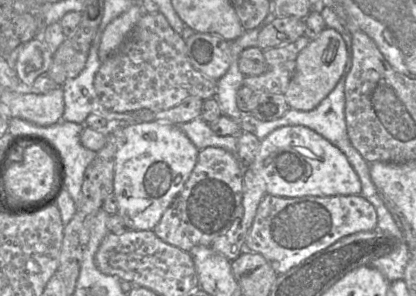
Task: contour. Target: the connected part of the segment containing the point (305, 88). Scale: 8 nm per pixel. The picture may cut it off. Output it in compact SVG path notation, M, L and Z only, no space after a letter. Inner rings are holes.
M325 28L320 35L311 40L297 56L296 67L286 92L283 94L289 106L289 109L299 111L311 111L316 108L320 102L335 88L340 80L347 62L346 43L342 36L332 28Z

